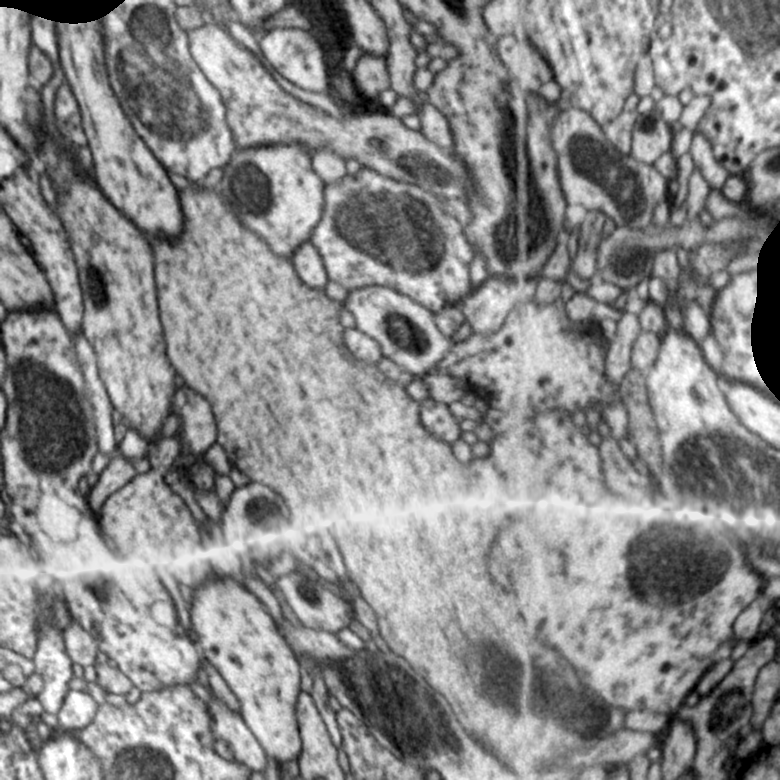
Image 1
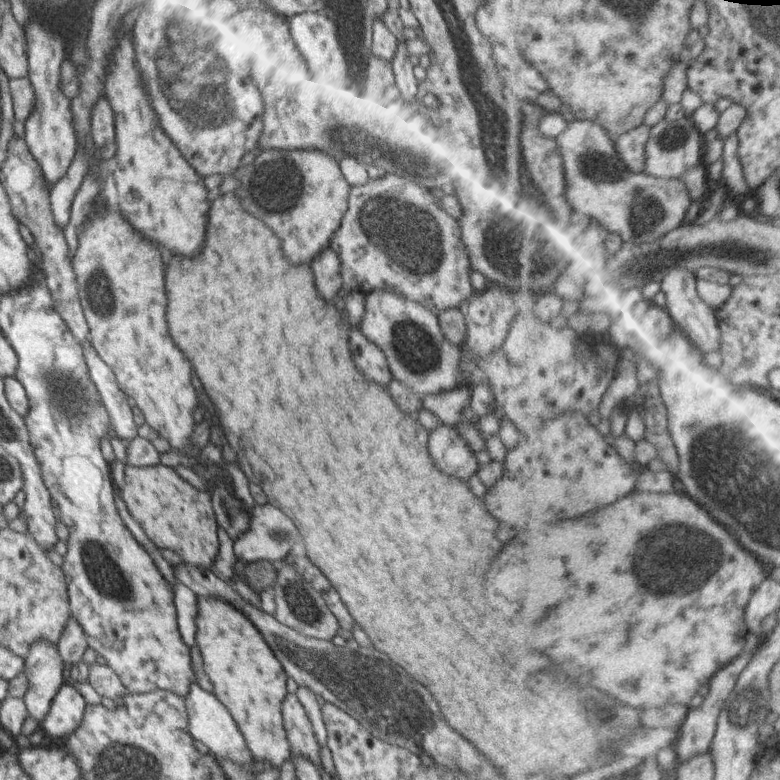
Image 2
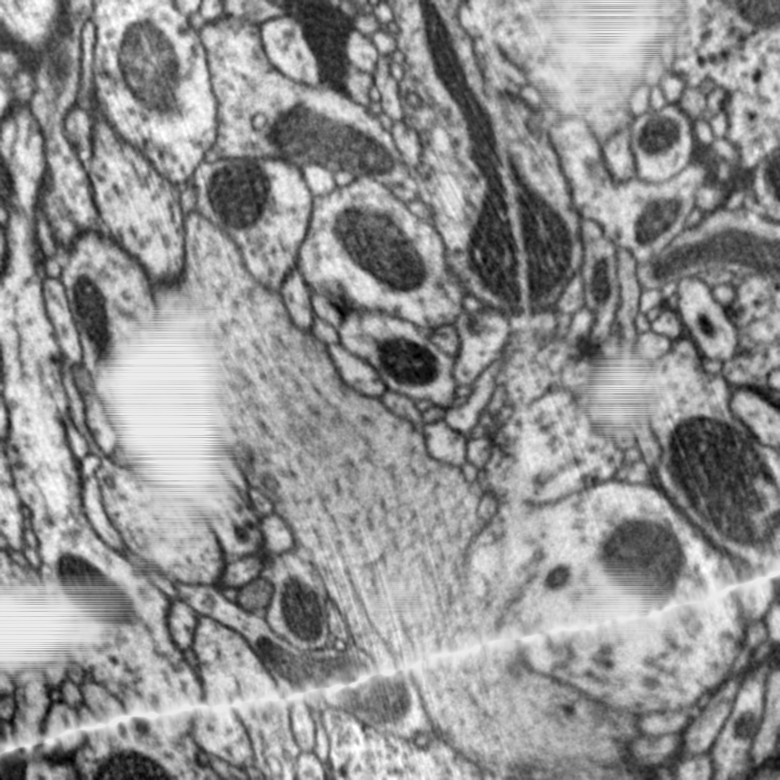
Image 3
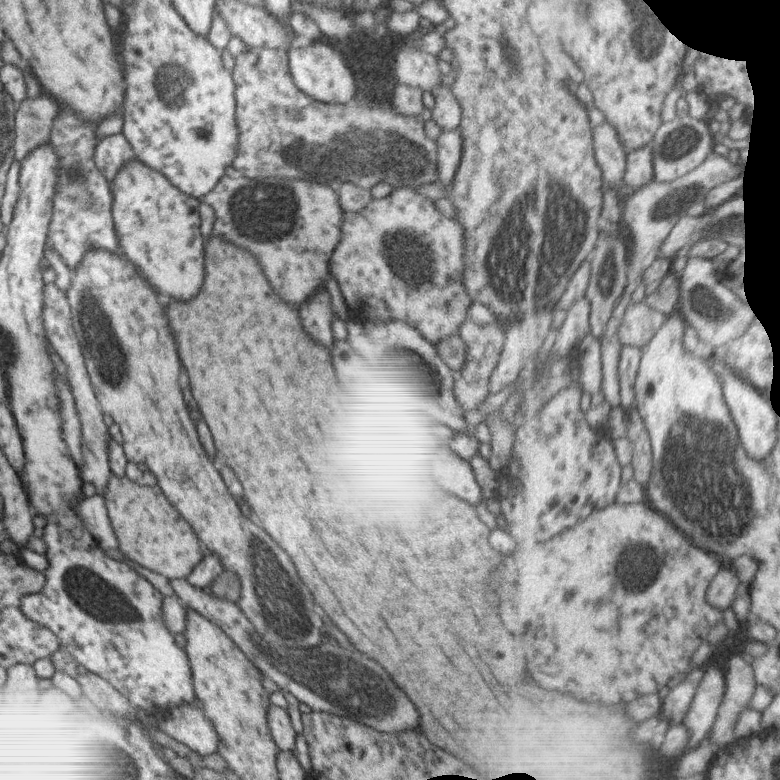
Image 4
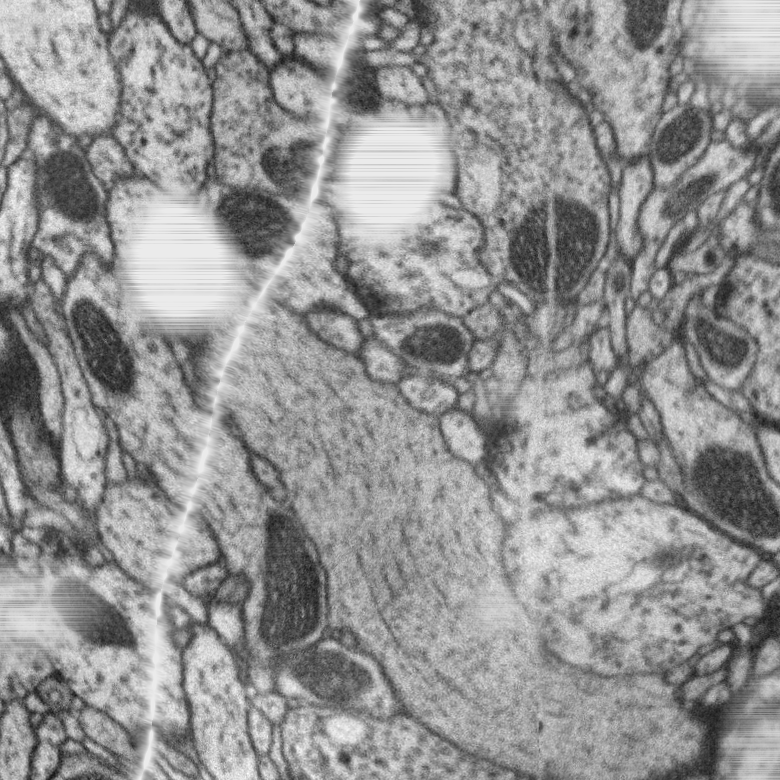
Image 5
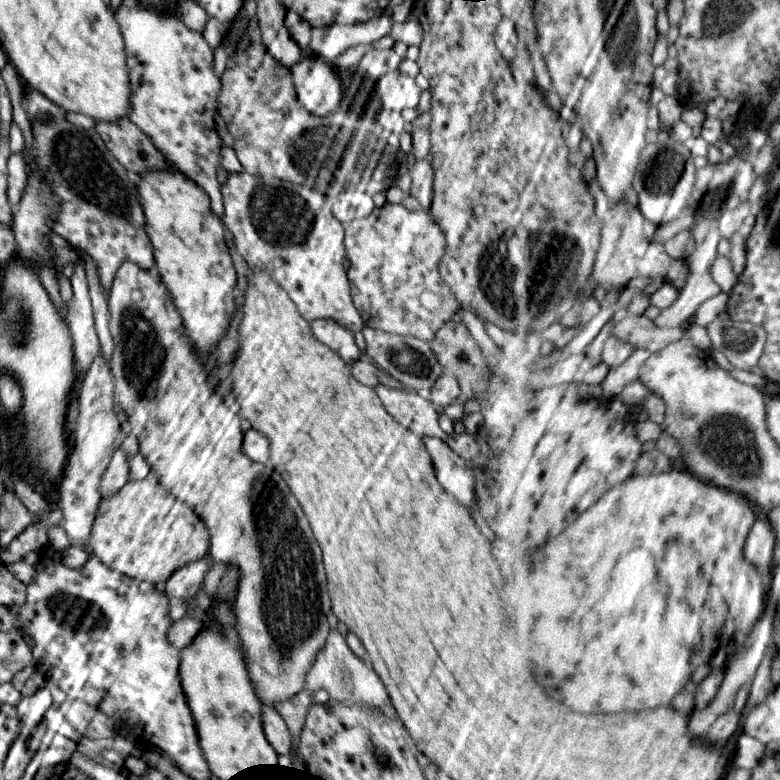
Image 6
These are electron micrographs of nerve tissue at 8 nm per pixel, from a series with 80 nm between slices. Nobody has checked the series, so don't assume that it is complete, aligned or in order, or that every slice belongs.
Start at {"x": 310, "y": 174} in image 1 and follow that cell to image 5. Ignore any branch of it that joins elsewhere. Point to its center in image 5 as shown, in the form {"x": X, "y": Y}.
{"x": 270, "y": 237}

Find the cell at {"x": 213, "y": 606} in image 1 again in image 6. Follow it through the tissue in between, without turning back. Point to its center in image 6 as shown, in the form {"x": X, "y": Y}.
{"x": 228, "y": 716}

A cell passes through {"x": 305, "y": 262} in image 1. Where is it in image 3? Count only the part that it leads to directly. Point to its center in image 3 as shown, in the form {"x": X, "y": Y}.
{"x": 294, "y": 291}

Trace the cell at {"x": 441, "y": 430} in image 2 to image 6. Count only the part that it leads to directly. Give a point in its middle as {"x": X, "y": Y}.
{"x": 453, "y": 473}

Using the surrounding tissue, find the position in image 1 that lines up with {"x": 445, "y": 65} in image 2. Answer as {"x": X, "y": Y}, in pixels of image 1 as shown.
{"x": 452, "y": 65}

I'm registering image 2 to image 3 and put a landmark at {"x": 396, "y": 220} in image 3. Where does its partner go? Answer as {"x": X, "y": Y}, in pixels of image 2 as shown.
{"x": 421, "y": 213}

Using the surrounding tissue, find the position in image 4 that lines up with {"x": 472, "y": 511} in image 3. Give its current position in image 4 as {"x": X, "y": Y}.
{"x": 486, "y": 541}

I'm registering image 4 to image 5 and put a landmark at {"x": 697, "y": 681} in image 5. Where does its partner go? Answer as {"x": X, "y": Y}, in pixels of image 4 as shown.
{"x": 667, "y": 713}

